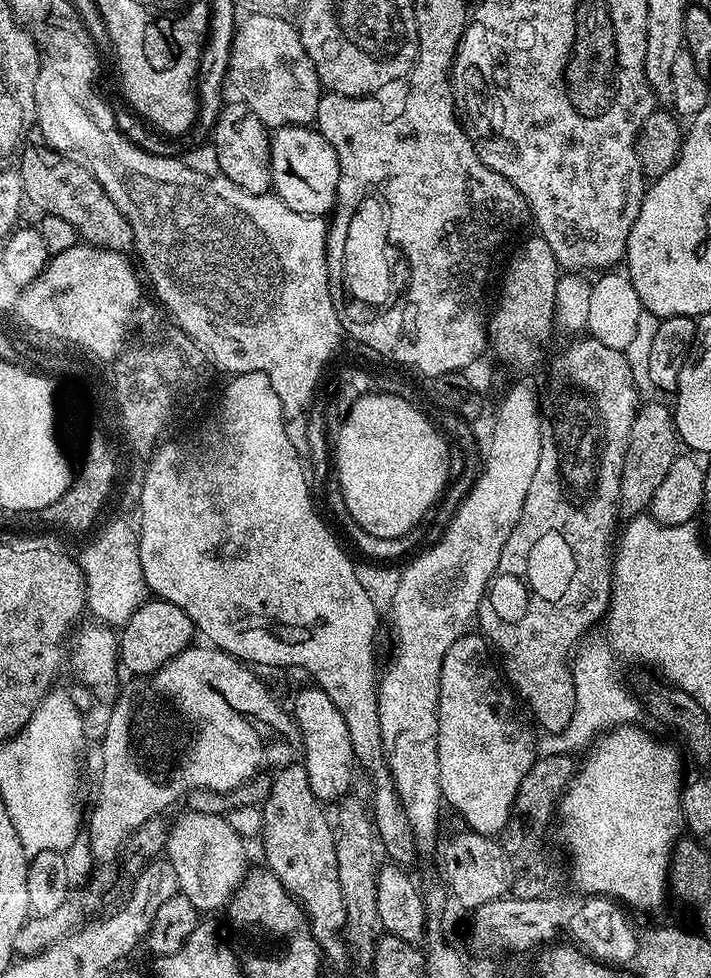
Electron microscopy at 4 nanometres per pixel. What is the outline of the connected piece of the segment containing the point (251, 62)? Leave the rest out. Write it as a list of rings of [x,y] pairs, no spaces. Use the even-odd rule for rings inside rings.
[[[248,14],[237,23],[236,32],[233,34],[233,44],[230,50],[228,66],[230,84],[236,87],[239,99],[269,130],[277,128],[289,128],[292,124],[311,125],[318,114],[318,102],[322,95],[322,85],[318,74],[314,70],[314,62],[310,62],[310,54],[300,41],[300,33],[297,25],[292,20],[282,18],[270,18],[266,14]]]

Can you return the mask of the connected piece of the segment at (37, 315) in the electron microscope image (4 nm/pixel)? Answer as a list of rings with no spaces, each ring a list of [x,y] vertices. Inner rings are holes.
[[[83,242],[76,243],[65,252],[55,253],[21,297],[23,316],[35,325],[36,330],[42,330],[45,338],[63,341],[68,346],[73,344],[84,352],[90,352],[90,356],[99,361],[113,361],[125,351],[128,335],[143,322],[144,311],[148,308],[144,288],[128,258],[123,252]]]

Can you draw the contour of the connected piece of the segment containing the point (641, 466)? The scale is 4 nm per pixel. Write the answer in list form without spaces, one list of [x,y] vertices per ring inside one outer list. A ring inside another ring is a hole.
[[[644,402],[637,407],[636,416],[630,426],[630,438],[624,455],[622,482],[620,483],[619,515],[624,518],[639,516],[651,505],[662,478],[670,472],[670,466],[678,455],[676,421],[671,407],[664,404]]]

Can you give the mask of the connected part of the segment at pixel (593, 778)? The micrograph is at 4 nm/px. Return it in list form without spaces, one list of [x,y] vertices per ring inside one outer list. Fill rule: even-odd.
[[[621,724],[619,728],[605,731],[595,741],[594,747],[583,757],[585,760],[581,764],[579,761],[567,792],[560,798],[558,824],[560,820],[560,836],[572,863],[572,880],[577,893],[615,897],[629,909],[652,912],[663,902],[664,895],[669,895],[672,849],[682,836],[682,752],[679,747],[655,740],[646,729],[636,727],[640,726]]]

